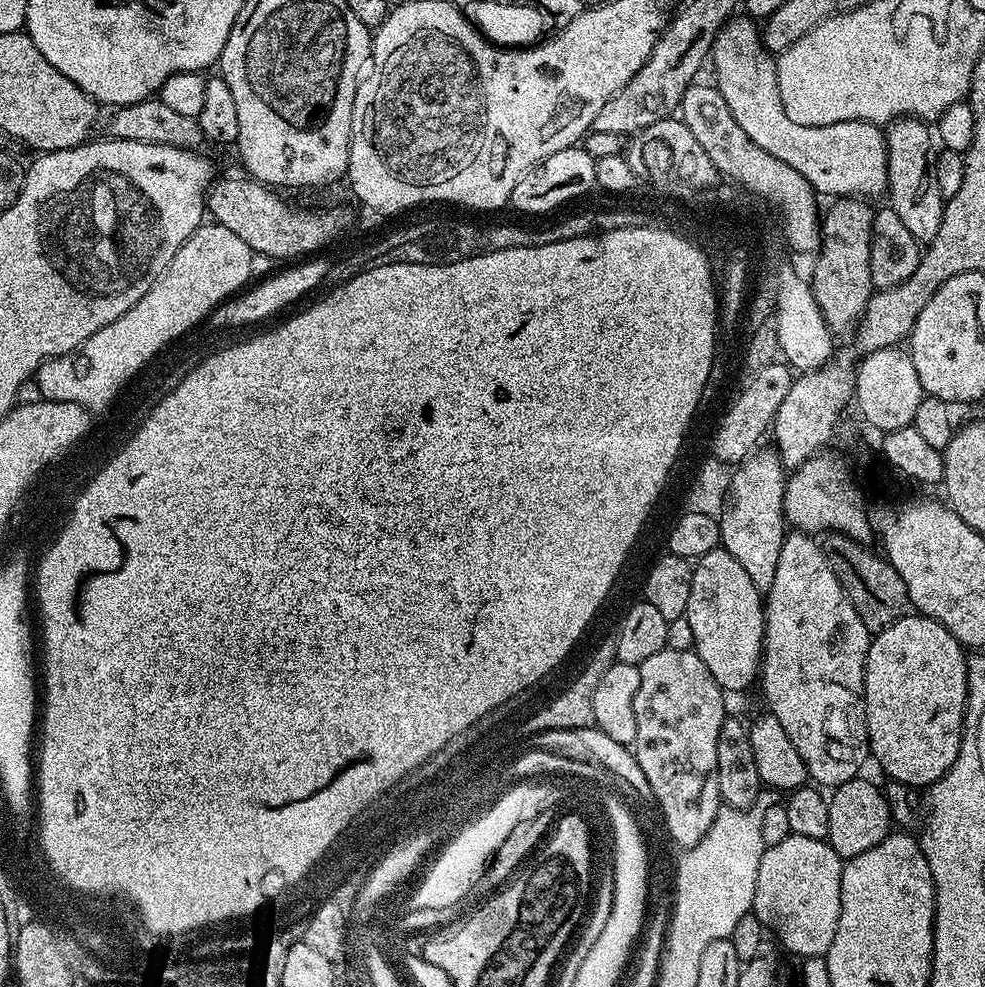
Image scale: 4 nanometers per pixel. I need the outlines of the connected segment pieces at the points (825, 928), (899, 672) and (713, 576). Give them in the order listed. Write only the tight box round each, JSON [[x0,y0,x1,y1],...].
[[752,835,844,957],[864,614,968,789],[686,546,764,693]]

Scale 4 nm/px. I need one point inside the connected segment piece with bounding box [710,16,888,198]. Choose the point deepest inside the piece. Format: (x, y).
(849, 158)

